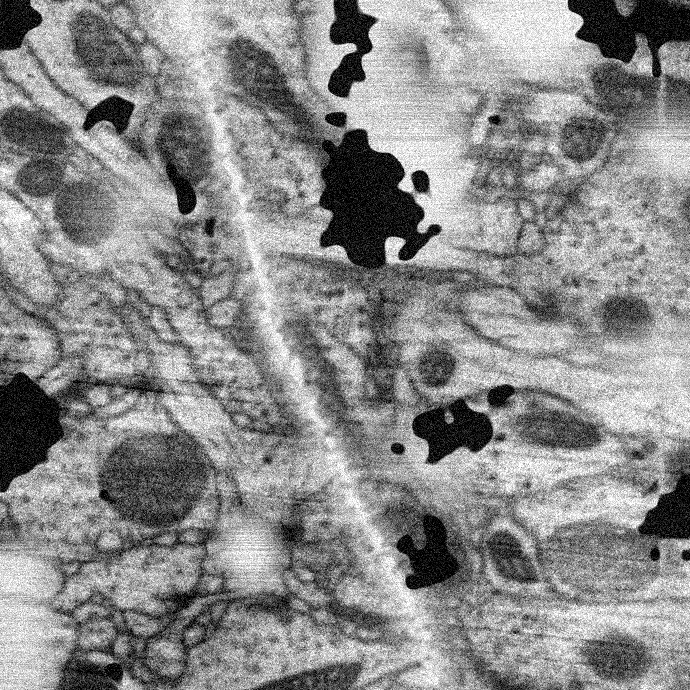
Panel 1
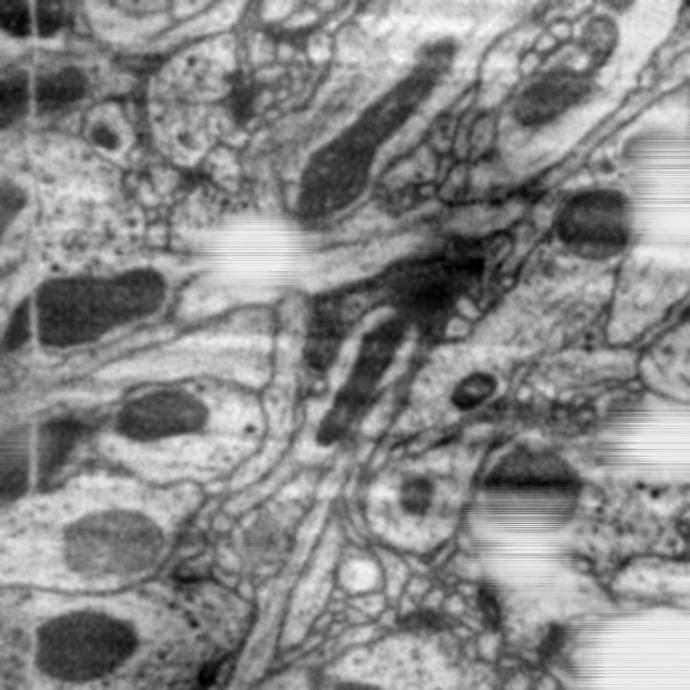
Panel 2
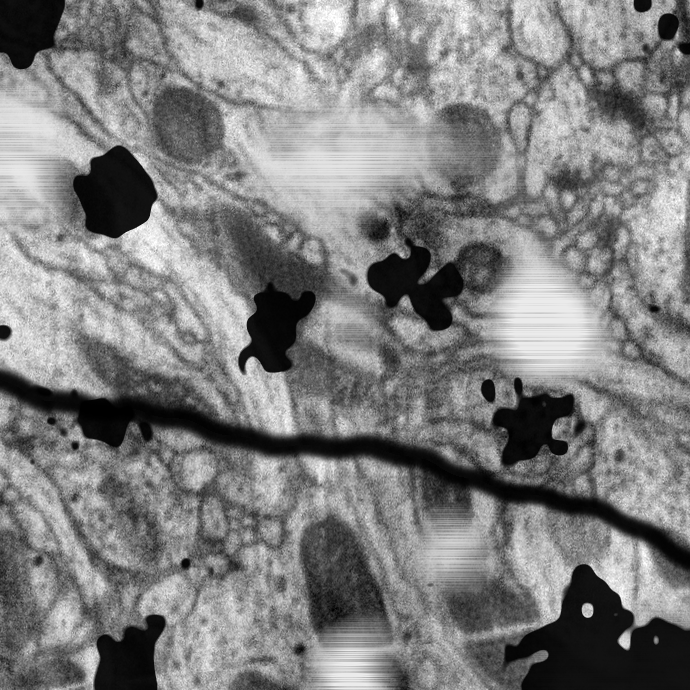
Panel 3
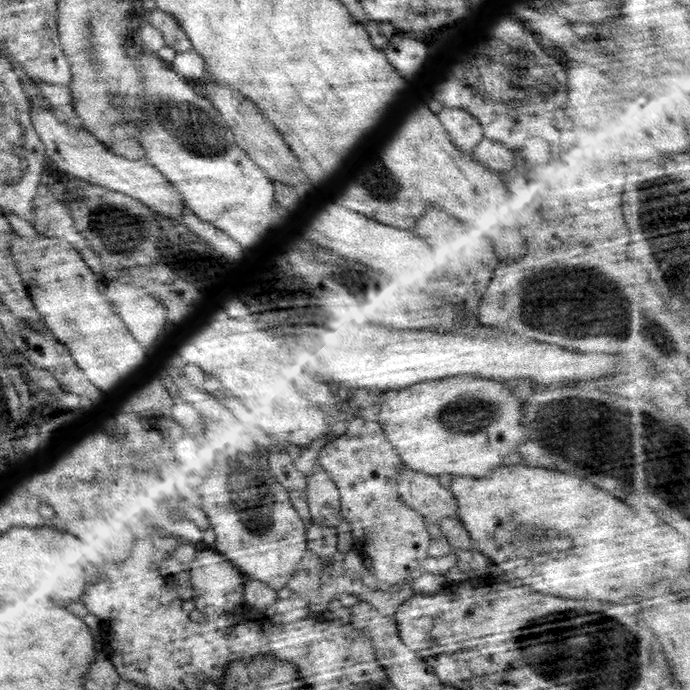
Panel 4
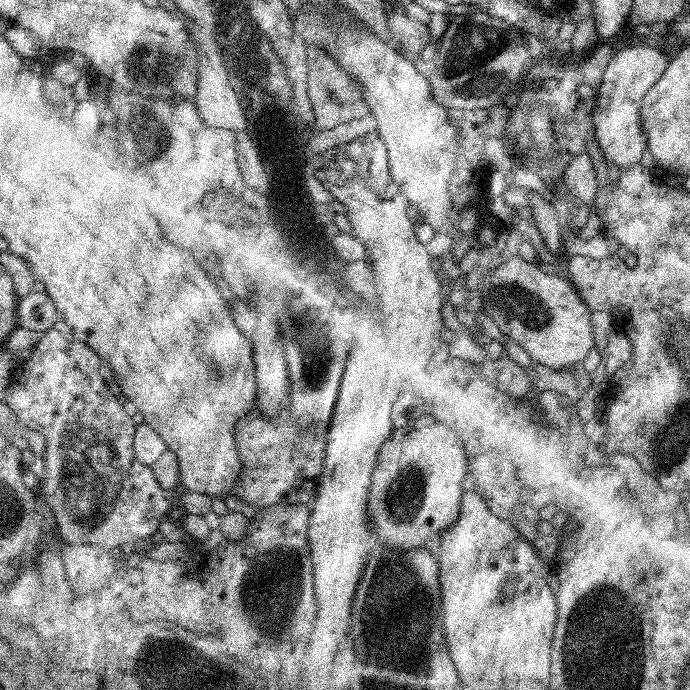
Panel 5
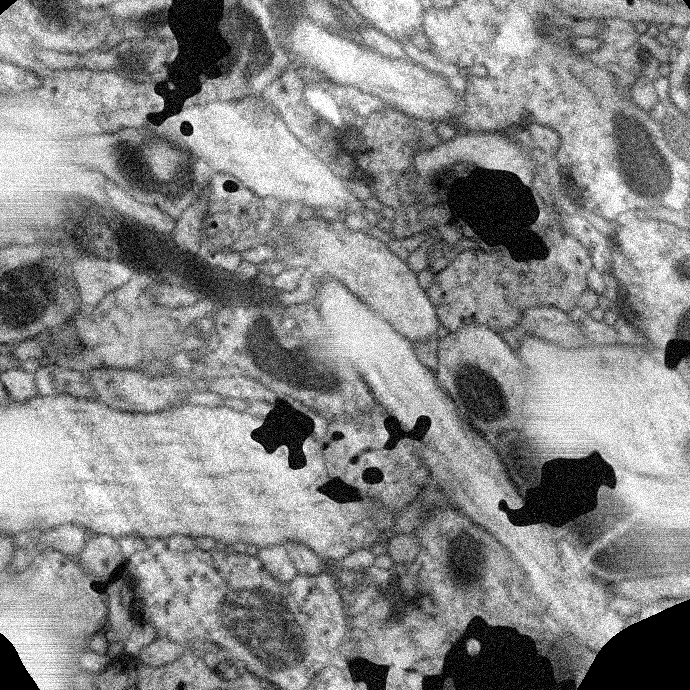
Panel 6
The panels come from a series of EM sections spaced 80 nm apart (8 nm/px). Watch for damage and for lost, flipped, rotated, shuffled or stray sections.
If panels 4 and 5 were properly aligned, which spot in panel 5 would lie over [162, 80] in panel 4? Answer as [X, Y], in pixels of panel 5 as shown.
[108, 88]

